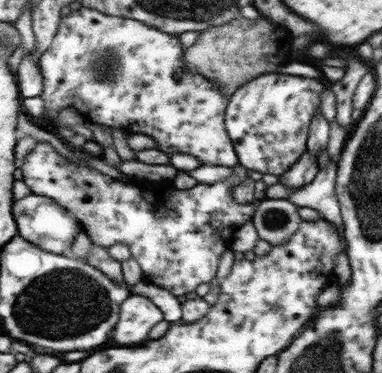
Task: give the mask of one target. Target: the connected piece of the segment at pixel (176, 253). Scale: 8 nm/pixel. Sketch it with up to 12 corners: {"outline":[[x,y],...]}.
{"outline":[[41,142],[21,170],[93,243],[129,244],[144,283],[211,281],[255,211],[234,175],[125,182]]}

